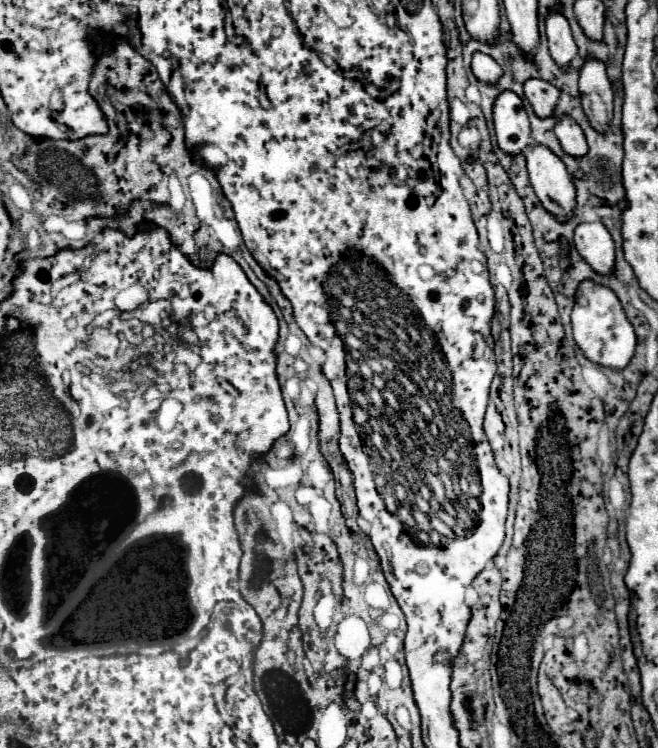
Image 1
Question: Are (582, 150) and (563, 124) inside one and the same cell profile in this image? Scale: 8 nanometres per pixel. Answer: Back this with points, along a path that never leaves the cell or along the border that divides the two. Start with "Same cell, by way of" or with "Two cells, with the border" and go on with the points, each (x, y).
Same cell, by way of (567, 139)

